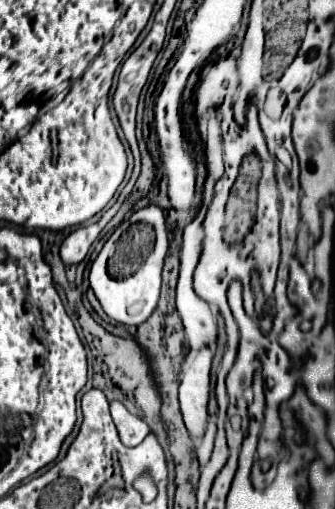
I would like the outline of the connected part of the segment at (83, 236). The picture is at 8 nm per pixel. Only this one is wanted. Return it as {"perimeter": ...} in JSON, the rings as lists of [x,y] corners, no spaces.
{"perimeter":[[[121,201],[111,207],[97,223],[91,223],[89,227],[79,227],[75,229],[61,245],[61,259],[65,265],[77,265],[85,259],[85,255],[89,253],[89,247],[93,245],[93,241],[97,239],[97,235],[101,233],[101,229],[111,221],[111,217],[117,213]]]}

